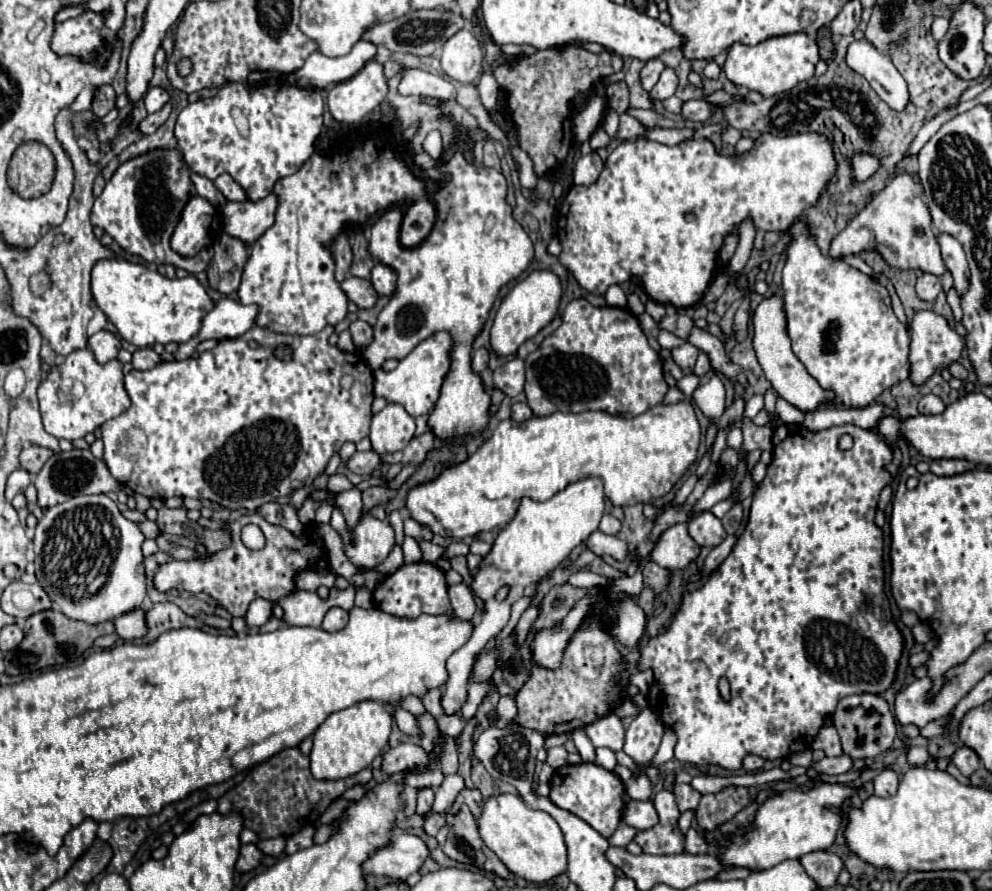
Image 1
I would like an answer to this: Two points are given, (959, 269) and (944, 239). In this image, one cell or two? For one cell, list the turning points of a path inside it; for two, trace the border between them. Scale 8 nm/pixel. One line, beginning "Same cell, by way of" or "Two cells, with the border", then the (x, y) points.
Same cell, by way of (958, 257)

